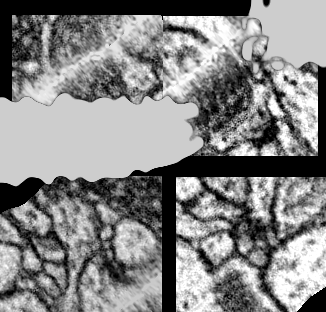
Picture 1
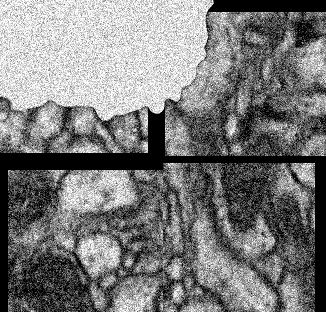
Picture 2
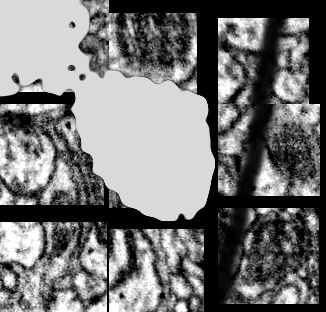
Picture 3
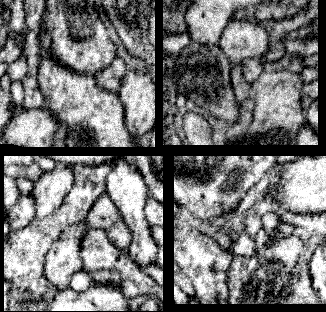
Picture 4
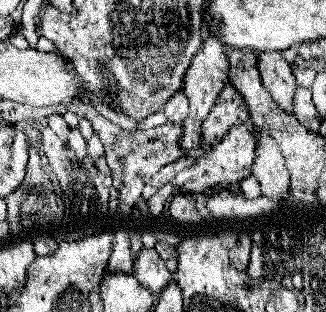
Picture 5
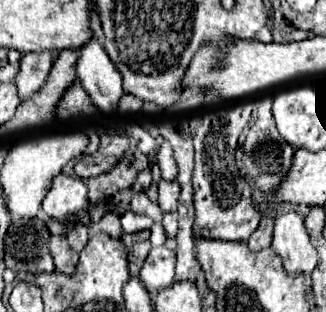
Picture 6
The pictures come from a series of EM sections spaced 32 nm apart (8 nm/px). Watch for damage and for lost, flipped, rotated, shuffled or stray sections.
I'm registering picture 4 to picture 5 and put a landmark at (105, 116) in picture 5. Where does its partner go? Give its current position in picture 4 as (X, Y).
(233, 216)

